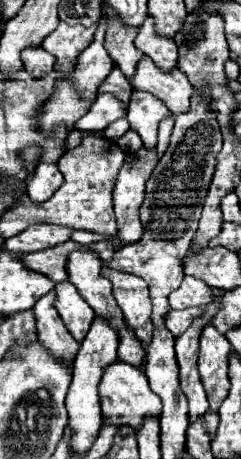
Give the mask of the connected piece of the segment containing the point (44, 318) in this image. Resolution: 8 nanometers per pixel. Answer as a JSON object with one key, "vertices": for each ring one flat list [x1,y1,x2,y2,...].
{"vertices":[[50,291,34,305,38,341,52,353,52,357,64,357,64,361,68,361,70,365,78,353,80,343,74,341,68,329,64,327,60,315,54,309,54,299,56,299,56,293]]}

